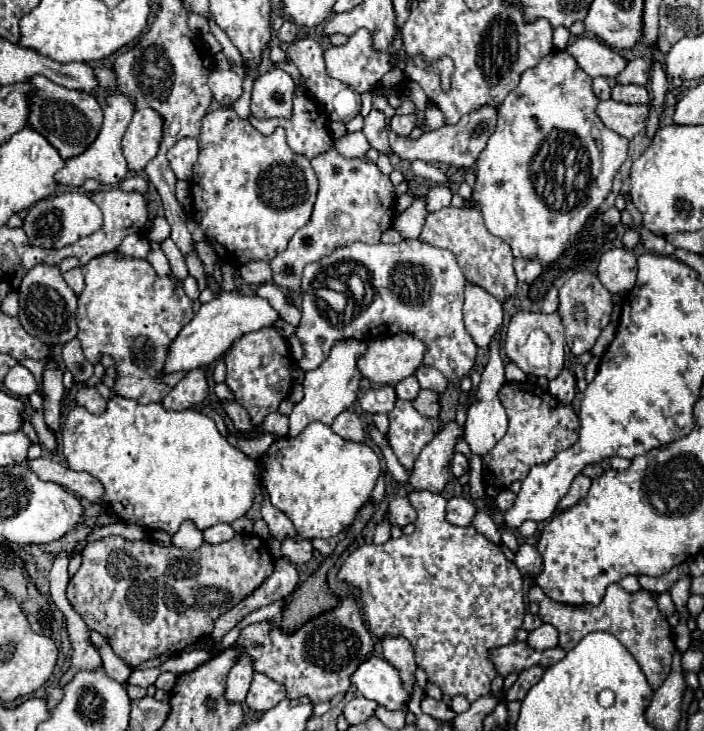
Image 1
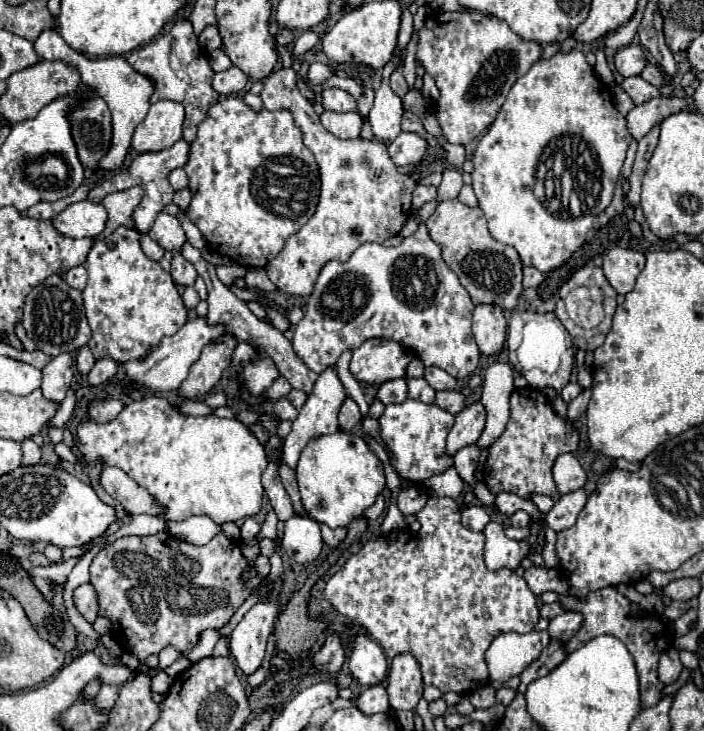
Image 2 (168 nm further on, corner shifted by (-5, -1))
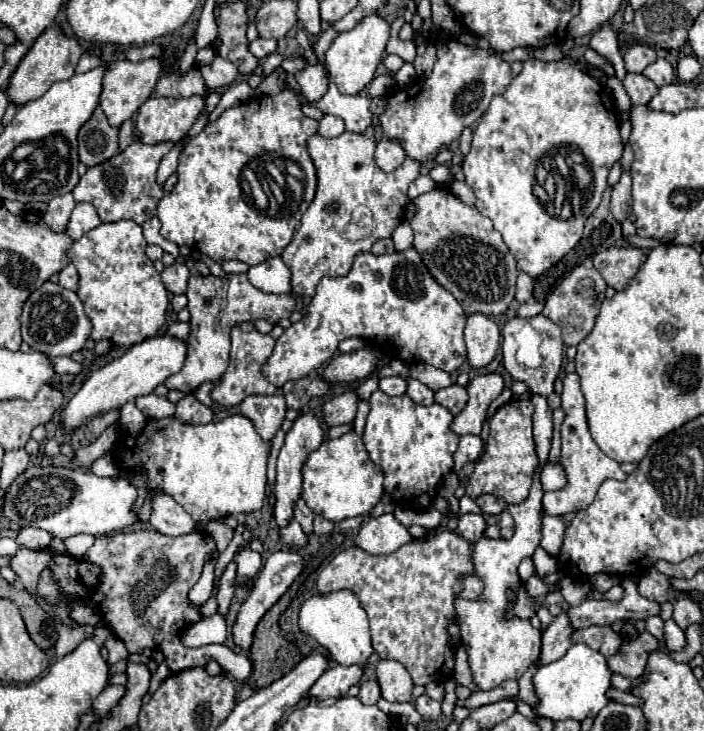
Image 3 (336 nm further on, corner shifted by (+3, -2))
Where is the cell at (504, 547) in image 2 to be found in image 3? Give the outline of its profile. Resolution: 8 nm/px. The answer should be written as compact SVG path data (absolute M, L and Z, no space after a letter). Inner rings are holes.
M533 394L531 402L535 406L533 440L535 440L535 452L537 452L539 464L533 474L533 484L531 484L527 500L523 500L521 504L515 504L515 506L509 506L509 512L515 518L515 534L511 540L481 538L479 542L473 544L473 554L471 554L473 574L483 580L485 588L477 600L465 600L461 596L455 598L457 622L461 628L461 642L467 648L469 668L471 668L473 680L479 690L491 690L505 680L519 680L521 674L539 658L539 652L541 652L541 632L537 628L533 628L529 620L523 620L517 616L507 618L507 612L515 604L507 598L507 592L519 590L519 586L521 586L517 566L525 556L533 556L533 552L541 540L539 512L541 512L543 490L541 490L539 474L547 462L547 454L551 448L551 436L553 436L553 422L551 422L551 410L547 406L547 400L543 396Z

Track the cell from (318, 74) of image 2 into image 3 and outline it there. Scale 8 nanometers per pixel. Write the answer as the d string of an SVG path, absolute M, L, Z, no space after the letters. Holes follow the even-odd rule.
M287 58L287 60L281 62L279 68L281 68L285 74L295 74L297 70L305 68L305 60L301 60L301 58Z

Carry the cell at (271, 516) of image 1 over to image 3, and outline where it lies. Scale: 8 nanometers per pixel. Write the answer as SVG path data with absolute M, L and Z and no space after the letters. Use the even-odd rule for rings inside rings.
M281 394L273 396L247 396L241 404L241 414L249 416L253 420L259 436L263 440L271 440L275 432L281 428L281 422L285 418L285 398Z

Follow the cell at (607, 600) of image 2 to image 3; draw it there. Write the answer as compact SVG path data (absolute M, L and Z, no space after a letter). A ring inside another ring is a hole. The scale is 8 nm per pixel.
M589 626L585 630L575 630L573 642L587 644L589 648L601 652L605 658L613 656L621 644L621 636L611 630L611 626Z

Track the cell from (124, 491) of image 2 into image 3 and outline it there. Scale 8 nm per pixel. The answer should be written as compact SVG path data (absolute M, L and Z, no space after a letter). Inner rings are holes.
M159 494L151 502L151 526L161 534L181 536L191 534L199 528L199 522L193 520L171 496Z

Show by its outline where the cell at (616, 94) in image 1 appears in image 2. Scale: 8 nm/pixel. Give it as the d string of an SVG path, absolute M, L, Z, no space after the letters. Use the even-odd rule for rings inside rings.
M627 77L627 79L623 79L621 87L633 99L635 105L651 101L653 97L659 95L659 89L655 85L651 85L651 83L647 83L647 81L643 81L641 77Z

